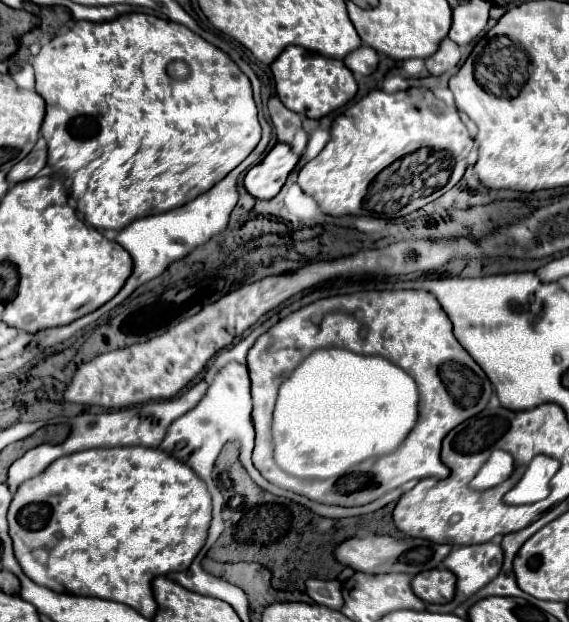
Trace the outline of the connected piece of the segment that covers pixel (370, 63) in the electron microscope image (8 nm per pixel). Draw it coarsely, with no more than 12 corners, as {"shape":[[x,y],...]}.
{"shape":[[359,46],[343,62],[353,74],[377,70],[379,54]]}

